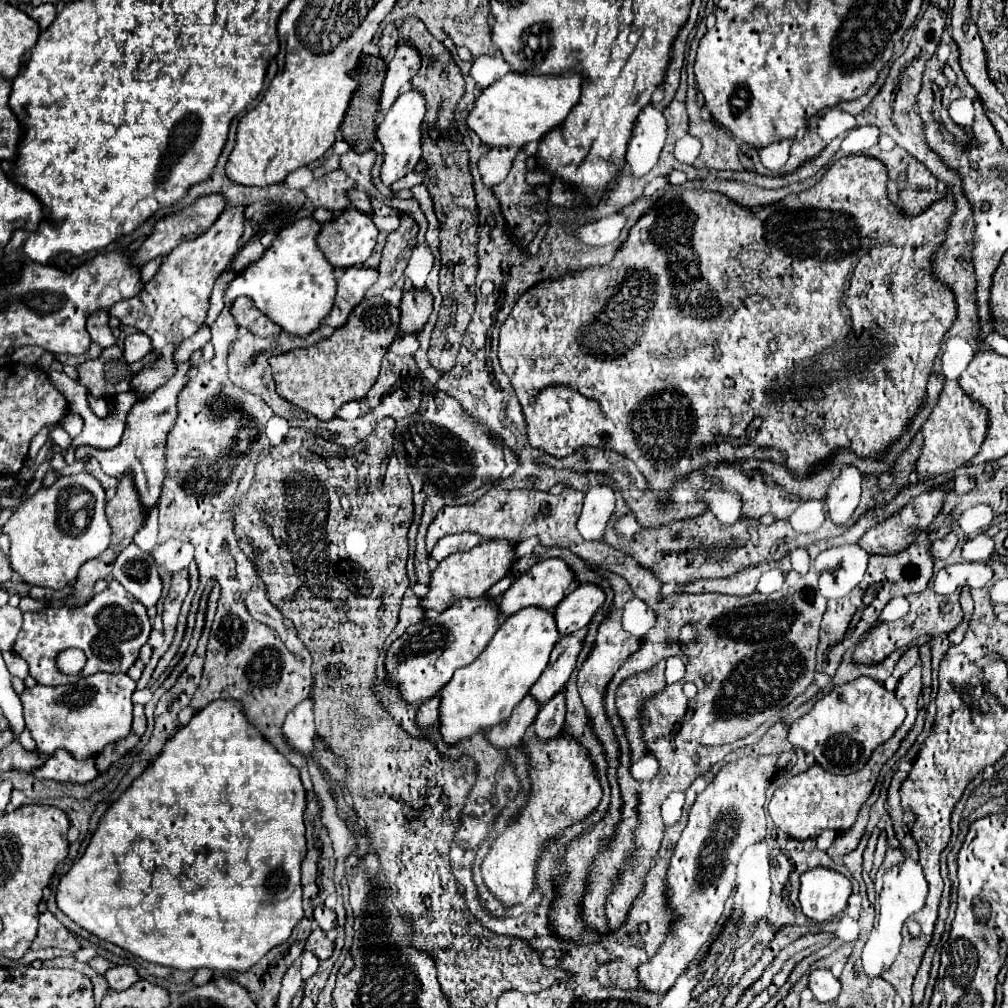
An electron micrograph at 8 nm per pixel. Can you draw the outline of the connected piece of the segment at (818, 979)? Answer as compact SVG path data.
M819 968L819 970L813 970L809 974L809 986L807 986L813 996L819 1000L819 1002L831 1002L839 996L841 992L841 984L837 978L833 978L831 970L825 970L825 968Z

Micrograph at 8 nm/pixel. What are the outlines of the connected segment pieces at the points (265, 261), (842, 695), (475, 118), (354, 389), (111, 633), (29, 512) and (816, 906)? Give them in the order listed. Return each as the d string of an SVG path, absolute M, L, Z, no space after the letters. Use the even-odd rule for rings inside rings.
M301 218L281 228L271 248L267 248L257 262L249 264L241 276L237 274L233 278L225 290L227 304L237 296L247 296L285 332L295 336L309 336L315 332L321 320L329 314L337 288L335 268L321 256L321 252L317 252L317 230L321 230L321 224L313 218Z
M861 676L853 682L835 686L815 706L789 728L789 742L797 748L815 756L817 764L833 774L849 774L861 770L871 752L887 742L893 732L901 726L905 718L905 708L881 682L869 676Z
M509 72L495 84L481 90L465 124L481 138L481 144L489 148L521 148L529 142L537 142L545 132L549 132L549 128L555 128L565 120L573 104L577 104L577 76L553 80L553 76L517 76Z
M381 296L361 300L349 314L347 322L337 328L331 338L323 338L309 348L299 348L269 358L277 392L315 418L331 420L341 404L361 400L365 390L373 386L381 370L381 360L397 336L397 328L397 306L385 302Z
M109 580L109 586L81 608L43 608L43 612L25 612L23 628L13 644L13 652L25 658L31 676L39 684L73 684L93 672L127 672L135 664L139 648L147 644L149 632L151 624L145 606L125 592L117 580ZM67 648L81 648L87 656L83 672L76 676L64 675L56 666L57 654Z
M89 472L61 476L53 486L37 490L21 504L3 526L3 532L11 538L11 566L23 582L61 590L75 582L79 568L87 560L97 558L109 546L111 528L105 518L105 490ZM81 498L83 506L89 504L89 512L75 512Z
M813 868L801 876L799 904L803 914L813 922L825 922L847 906L851 882L835 870Z

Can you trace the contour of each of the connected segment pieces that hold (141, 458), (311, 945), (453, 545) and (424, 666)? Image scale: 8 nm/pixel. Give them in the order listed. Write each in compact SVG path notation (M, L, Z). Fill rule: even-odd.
M183 362L177 368L177 376L165 384L165 388L159 388L149 396L149 400L139 400L127 414L127 430L121 438L121 442L105 452L93 452L89 446L83 446L79 452L75 452L75 458L79 456L95 456L103 468L105 474L119 478L123 474L129 474L133 478L133 486L139 494L139 502L143 506L143 512L147 514L153 506L159 504L159 494L161 494L161 482L163 482L163 456L165 456L165 436L169 428L175 424L177 418L177 394L185 386L187 378L185 374L189 372L189 364Z
M315 928L307 938L305 950L315 954L319 960L327 960L333 954L333 942L327 938L327 934L321 928Z
M463 532L463 534L453 534L453 536L445 536L437 542L437 546L429 552L429 560L441 562L443 558L455 554L455 552L465 552L473 546L477 546L481 540L477 540L477 536L473 536L471 532Z
M473 598L457 600L457 604L443 610L433 620L421 620L409 626L401 638L397 638L385 652L387 680L399 690L405 704L425 702L451 680L453 672L461 666L471 664L489 644L499 628L499 612L495 600Z

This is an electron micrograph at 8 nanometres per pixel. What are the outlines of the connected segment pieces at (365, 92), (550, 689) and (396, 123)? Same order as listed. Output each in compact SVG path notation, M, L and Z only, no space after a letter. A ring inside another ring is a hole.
M361 56L359 68L355 72L357 88L351 96L349 108L345 112L345 118L341 122L341 136L355 152L367 152L371 148L371 142L375 140L375 112L379 104L379 90L385 78L385 62L379 56Z
M563 636L553 646L553 652L551 652L551 658L549 658L549 664L547 664L545 672L533 684L533 688L529 690L529 694L537 700L539 706L543 706L555 694L559 694L563 684L569 680L569 676L575 668L575 660L581 652L581 644L583 644L581 638Z
M419 92L401 94L395 104L387 110L383 122L377 126L377 140L383 144L383 166L381 182L391 186L405 174L409 174L421 158L421 128L425 118L425 98Z

